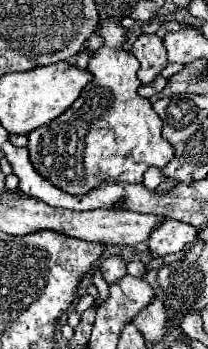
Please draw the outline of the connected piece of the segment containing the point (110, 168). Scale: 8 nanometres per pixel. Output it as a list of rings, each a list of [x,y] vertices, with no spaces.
[[[101,20],[97,34],[103,38],[103,46],[91,56],[87,66],[87,70],[93,74],[93,80],[83,88],[81,96],[61,116],[57,116],[49,124],[43,124],[41,128],[35,128],[27,136],[27,150],[35,170],[51,184],[69,194],[87,194],[93,186],[107,180],[137,184],[143,180],[143,172],[149,166],[163,168],[173,158],[171,144],[161,136],[161,118],[153,110],[151,102],[137,94],[137,88],[141,86],[137,78],[139,60],[123,48],[123,44],[127,42],[127,30],[115,20]]]

